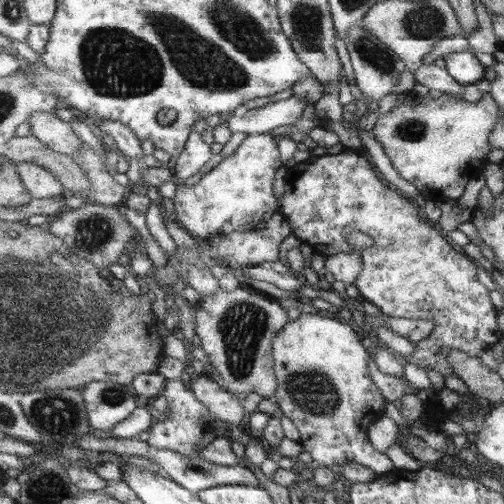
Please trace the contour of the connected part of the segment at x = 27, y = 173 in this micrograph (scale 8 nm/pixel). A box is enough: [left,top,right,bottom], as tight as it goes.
[18,162,68,199]

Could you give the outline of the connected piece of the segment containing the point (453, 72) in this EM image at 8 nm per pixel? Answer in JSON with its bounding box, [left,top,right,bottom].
[444,51,485,85]

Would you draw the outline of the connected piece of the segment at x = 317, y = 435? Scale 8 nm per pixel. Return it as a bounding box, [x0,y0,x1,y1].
[273,313,393,476]

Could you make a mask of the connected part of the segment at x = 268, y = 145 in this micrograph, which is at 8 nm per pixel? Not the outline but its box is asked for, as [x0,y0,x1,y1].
[172,133,284,239]

